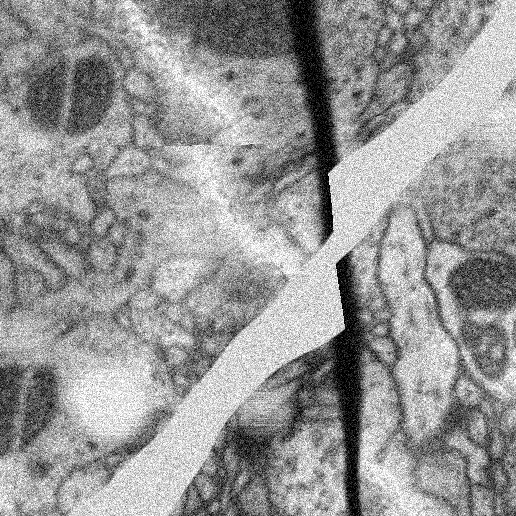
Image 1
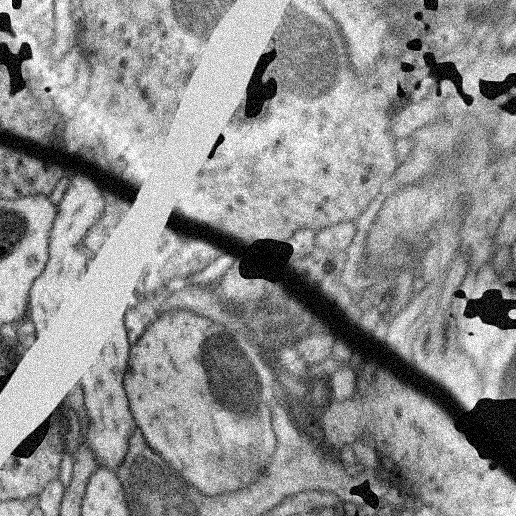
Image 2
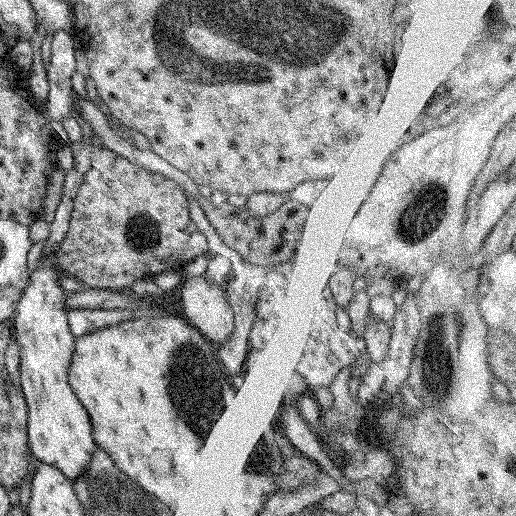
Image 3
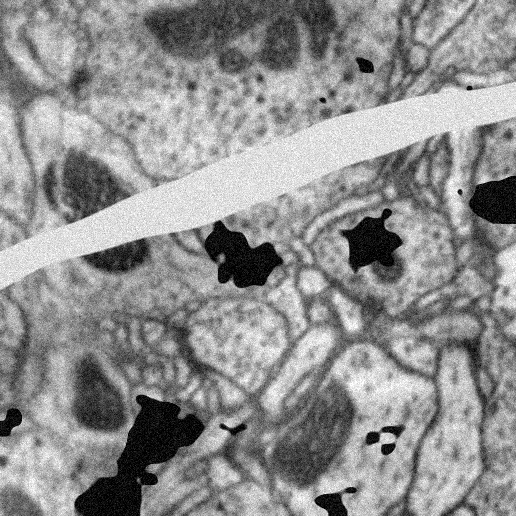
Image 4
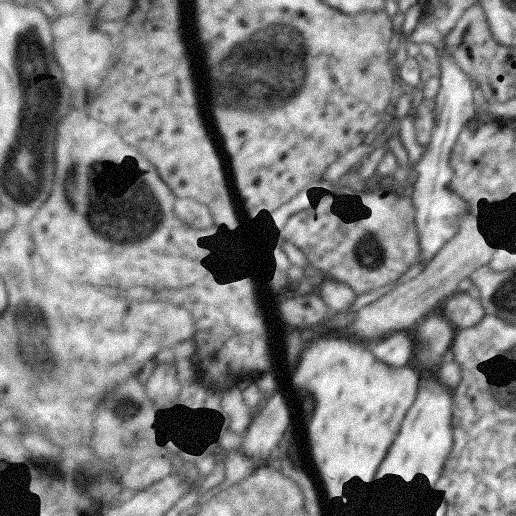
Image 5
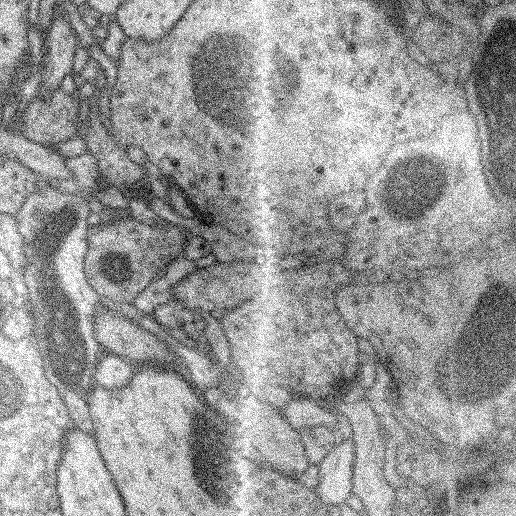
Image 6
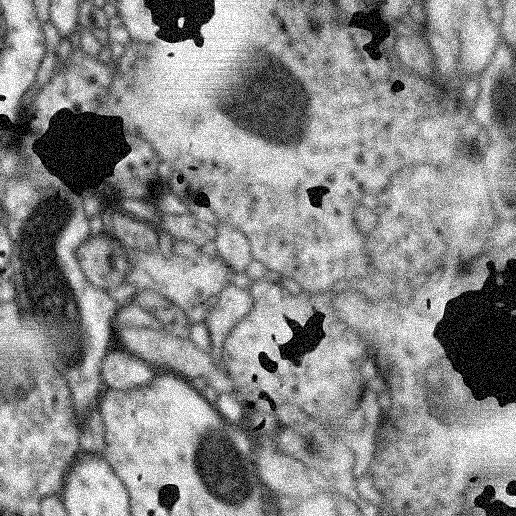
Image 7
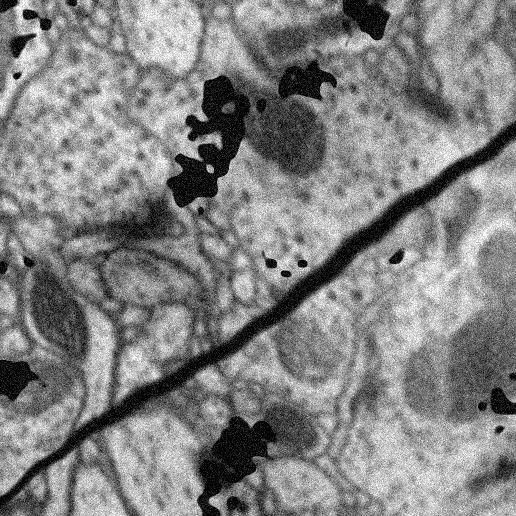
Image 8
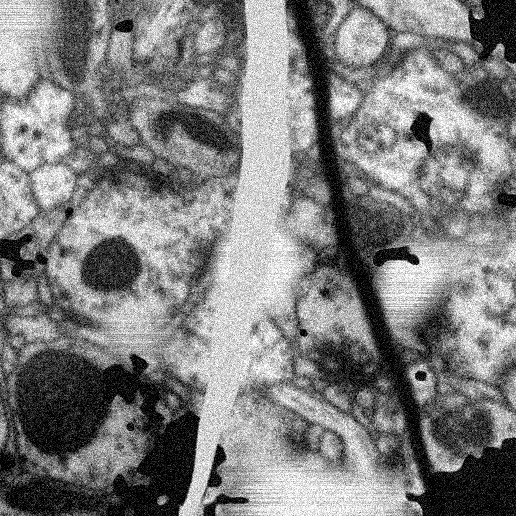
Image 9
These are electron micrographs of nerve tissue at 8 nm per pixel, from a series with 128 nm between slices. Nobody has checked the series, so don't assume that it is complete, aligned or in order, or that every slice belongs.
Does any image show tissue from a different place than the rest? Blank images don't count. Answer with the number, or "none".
9

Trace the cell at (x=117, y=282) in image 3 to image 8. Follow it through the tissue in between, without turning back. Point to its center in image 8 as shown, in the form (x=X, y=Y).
(x=85, y=278)

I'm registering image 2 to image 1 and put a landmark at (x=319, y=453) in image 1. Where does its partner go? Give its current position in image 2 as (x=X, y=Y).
(x=238, y=452)

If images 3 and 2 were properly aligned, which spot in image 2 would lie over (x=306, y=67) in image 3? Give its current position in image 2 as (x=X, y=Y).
(x=317, y=97)

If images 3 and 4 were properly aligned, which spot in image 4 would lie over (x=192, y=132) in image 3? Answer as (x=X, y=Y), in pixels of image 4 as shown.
(x=288, y=129)

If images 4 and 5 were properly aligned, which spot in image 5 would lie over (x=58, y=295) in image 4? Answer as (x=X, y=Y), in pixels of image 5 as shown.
(x=61, y=275)

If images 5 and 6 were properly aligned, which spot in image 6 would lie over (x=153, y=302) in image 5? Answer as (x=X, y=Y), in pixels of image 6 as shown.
(x=381, y=293)

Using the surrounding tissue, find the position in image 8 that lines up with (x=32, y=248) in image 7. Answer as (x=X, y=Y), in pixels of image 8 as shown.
(x=42, y=262)

